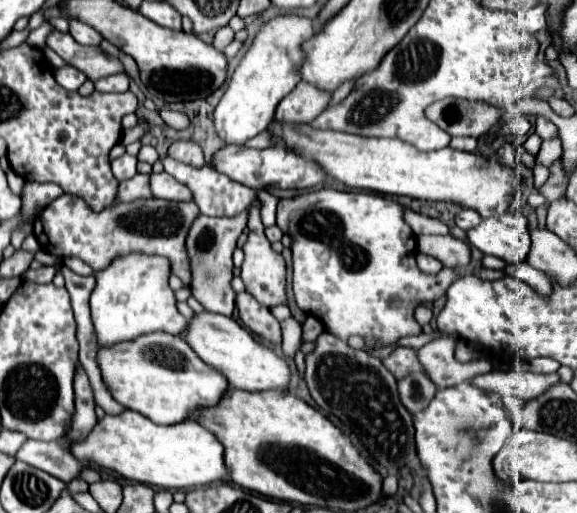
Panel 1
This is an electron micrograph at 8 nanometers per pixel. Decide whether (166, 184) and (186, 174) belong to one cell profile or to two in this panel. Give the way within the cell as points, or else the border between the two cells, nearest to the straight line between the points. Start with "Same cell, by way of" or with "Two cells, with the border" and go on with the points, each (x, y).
Two cells, with the border (164, 171), (173, 175), (180, 183), (186, 185), (187, 188), (190, 188), (190, 191), (194, 194), (193, 202)

